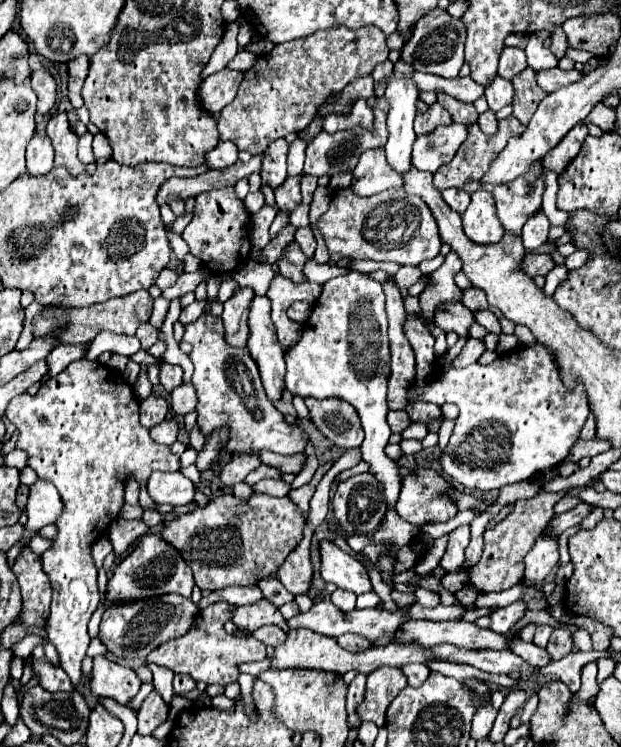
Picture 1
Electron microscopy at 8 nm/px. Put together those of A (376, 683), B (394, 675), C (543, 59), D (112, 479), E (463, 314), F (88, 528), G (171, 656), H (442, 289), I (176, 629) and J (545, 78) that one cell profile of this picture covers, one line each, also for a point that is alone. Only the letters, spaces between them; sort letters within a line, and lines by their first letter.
A B
C
D F
E
G
H
I
J

